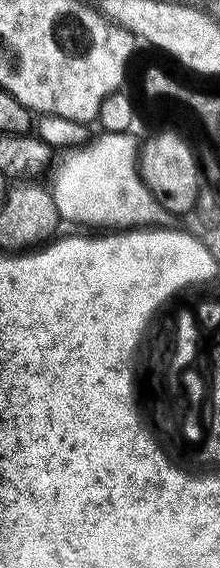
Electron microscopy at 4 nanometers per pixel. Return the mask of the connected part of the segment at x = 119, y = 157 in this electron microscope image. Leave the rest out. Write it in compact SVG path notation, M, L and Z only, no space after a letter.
M130 131L98 135L94 141L61 152L53 166L50 192L59 218L82 225L104 224L108 229L169 226L172 221L170 212L156 201L139 176L139 139Z

